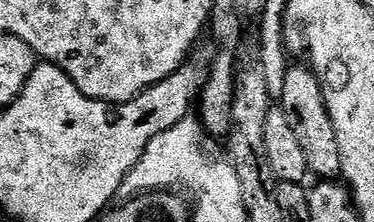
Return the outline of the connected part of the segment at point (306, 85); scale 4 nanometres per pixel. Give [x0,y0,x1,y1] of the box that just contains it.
[280,65,342,180]

